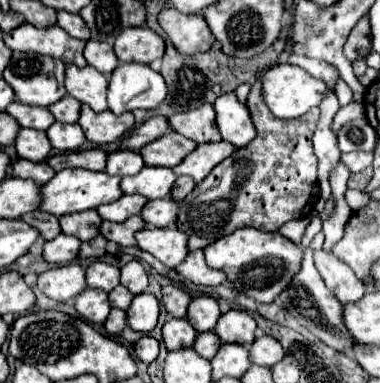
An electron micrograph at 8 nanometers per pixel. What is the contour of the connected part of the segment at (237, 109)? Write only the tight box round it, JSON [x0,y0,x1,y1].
[214,93,256,147]

